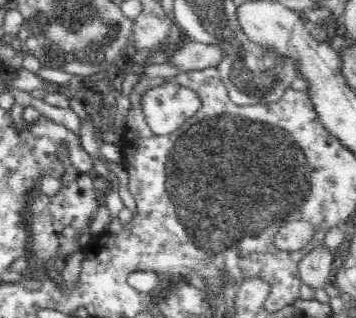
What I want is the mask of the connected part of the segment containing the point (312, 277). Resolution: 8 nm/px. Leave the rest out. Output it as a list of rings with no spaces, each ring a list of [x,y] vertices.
[[[325,243],[317,245],[308,252],[298,264],[300,280],[310,288],[324,289],[330,283],[331,264],[336,261]]]

